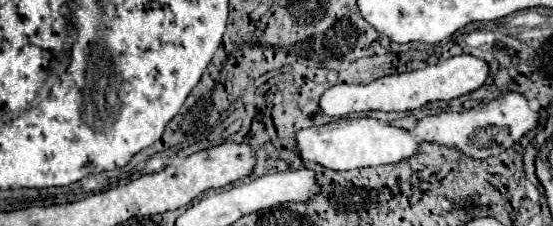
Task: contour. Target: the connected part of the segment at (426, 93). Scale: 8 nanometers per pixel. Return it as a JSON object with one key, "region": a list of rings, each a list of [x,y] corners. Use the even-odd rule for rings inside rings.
{"region":[[[461,54],[461,56],[453,56],[445,62],[439,62],[439,64],[415,70],[415,72],[383,76],[363,86],[337,84],[321,96],[321,110],[323,114],[331,118],[345,118],[353,112],[367,112],[367,110],[385,110],[385,112],[417,110],[429,102],[453,100],[453,98],[459,98],[463,94],[469,94],[481,88],[487,80],[487,74],[489,74],[489,66],[485,60],[475,58],[471,54]]]}

